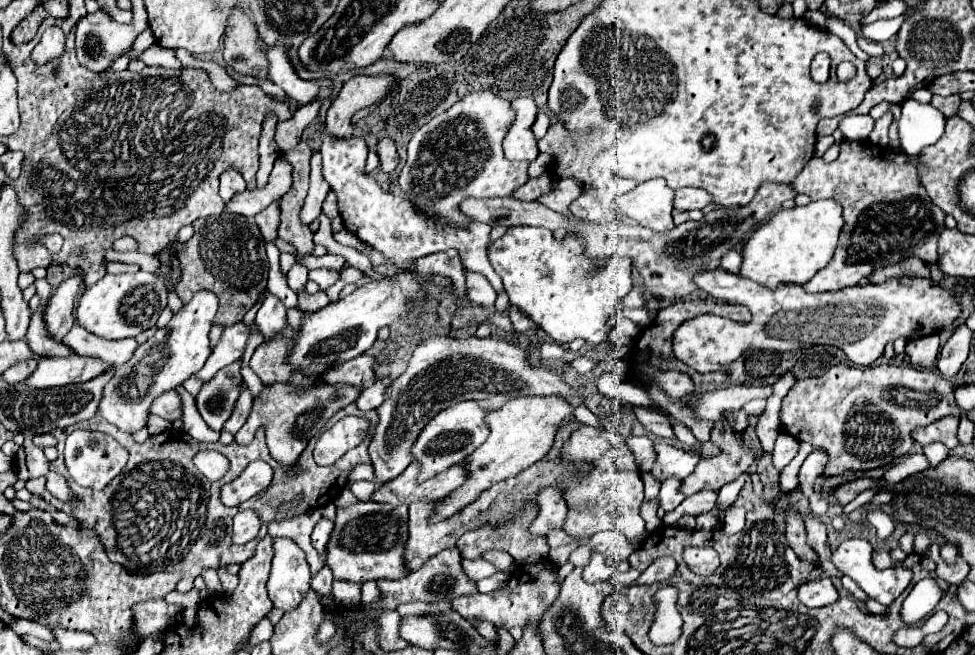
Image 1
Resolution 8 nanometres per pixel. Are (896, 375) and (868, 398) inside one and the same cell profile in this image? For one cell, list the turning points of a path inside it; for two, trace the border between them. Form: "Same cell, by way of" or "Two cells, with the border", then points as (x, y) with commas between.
Same cell, by way of (880, 381)

